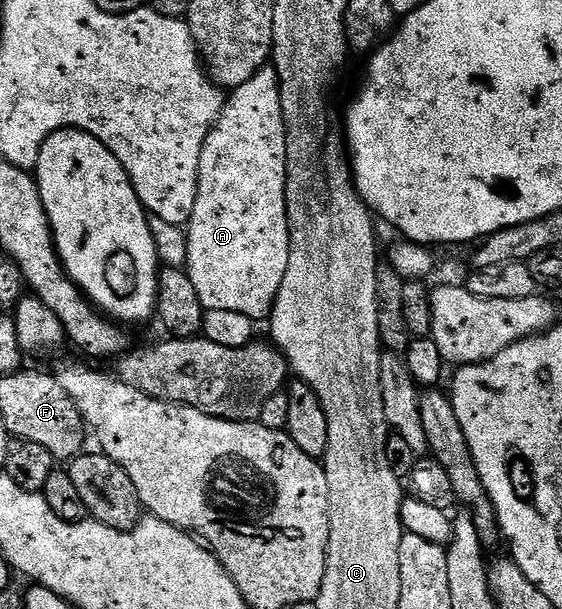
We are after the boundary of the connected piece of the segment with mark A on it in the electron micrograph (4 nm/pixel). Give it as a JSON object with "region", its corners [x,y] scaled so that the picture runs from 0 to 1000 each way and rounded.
{"region":[[[479,107],[459,113],[459,120],[452,120],[438,140],[411,151],[390,199],[377,209],[359,248],[352,330],[331,378],[276,356],[263,363],[286,433],[292,438],[331,440],[338,461],[345,461],[345,475],[352,475],[352,494],[359,494],[365,511],[404,507],[431,514],[431,521],[445,521],[450,527],[475,525],[482,519],[516,429],[511,296],[512,233],[498,128],[491,112]]]}

